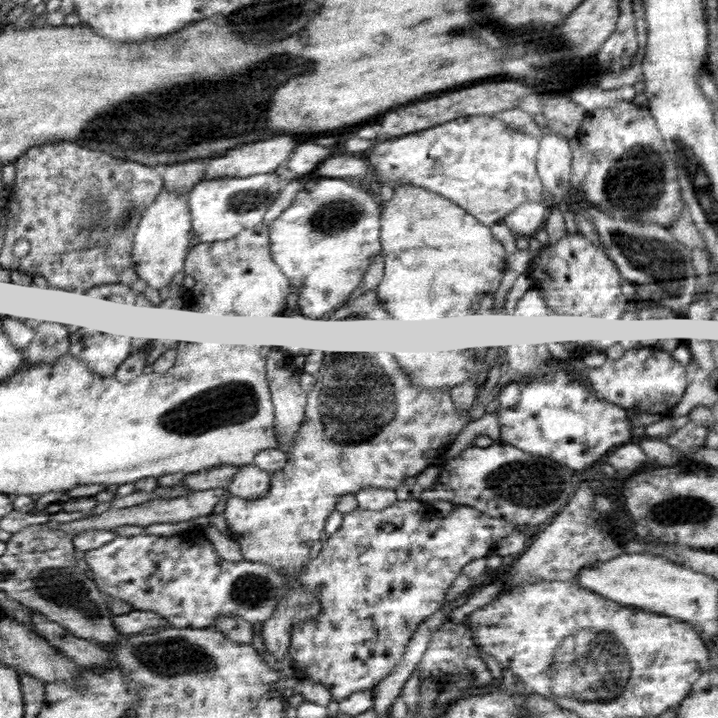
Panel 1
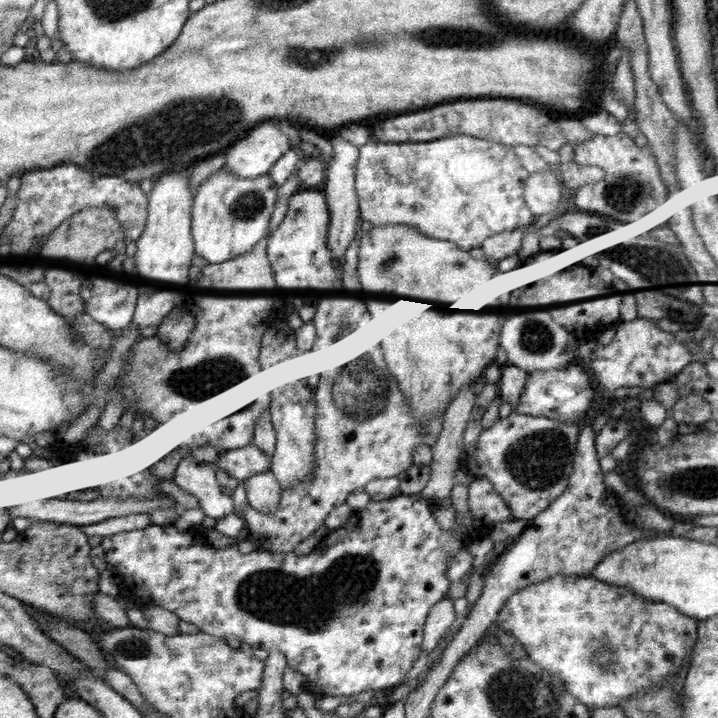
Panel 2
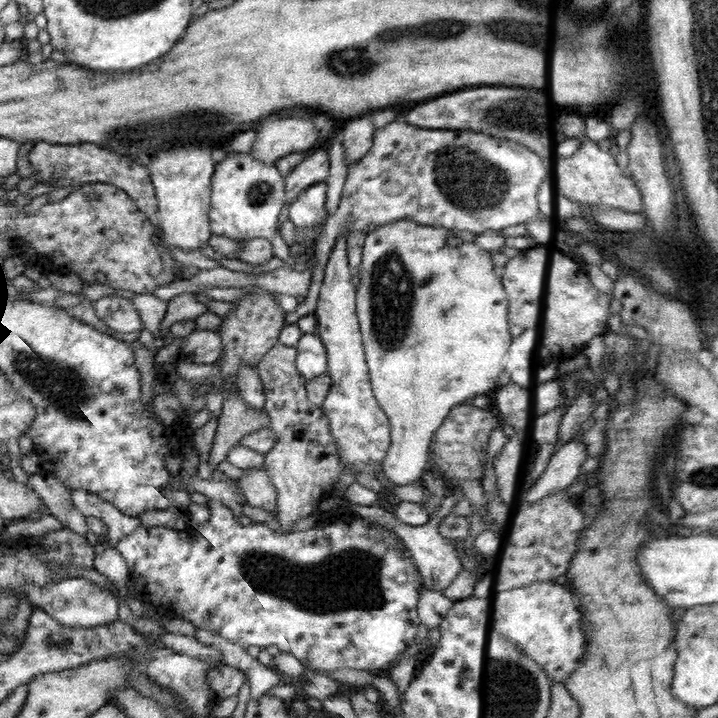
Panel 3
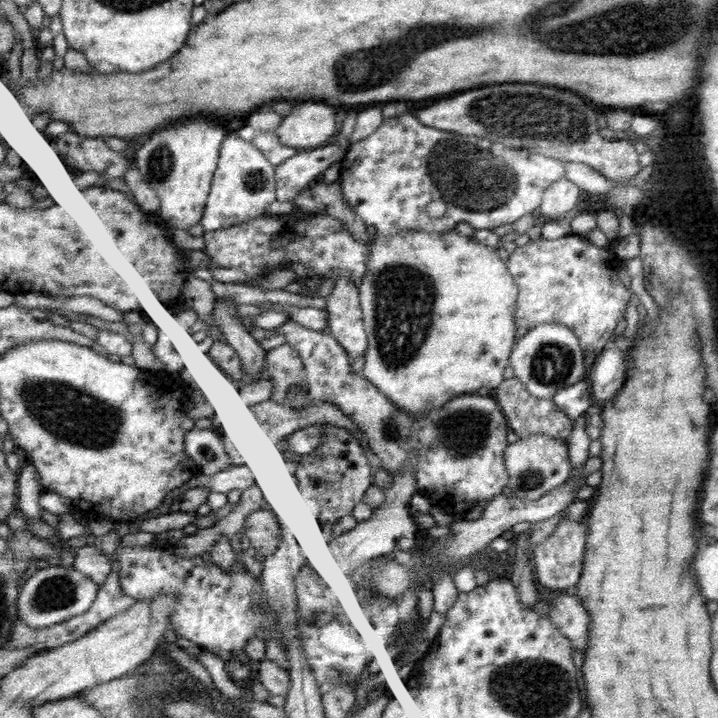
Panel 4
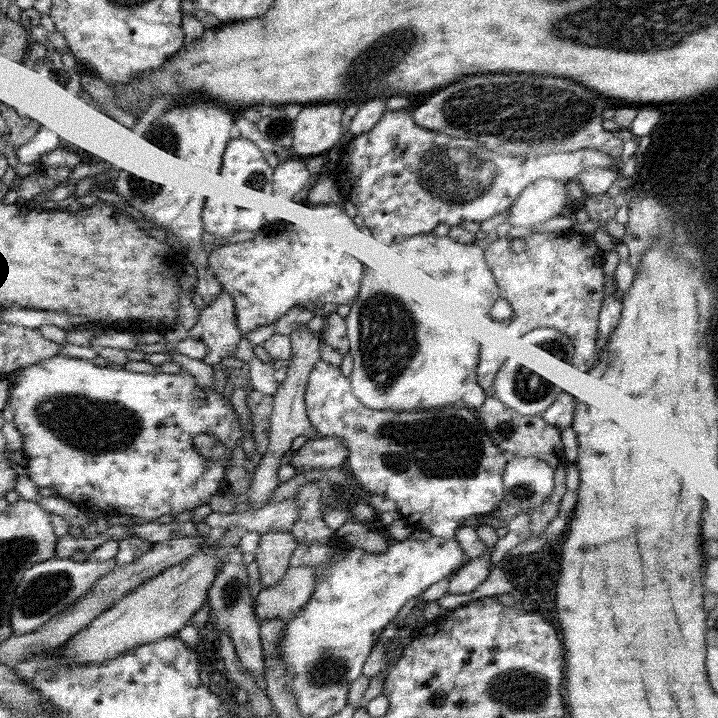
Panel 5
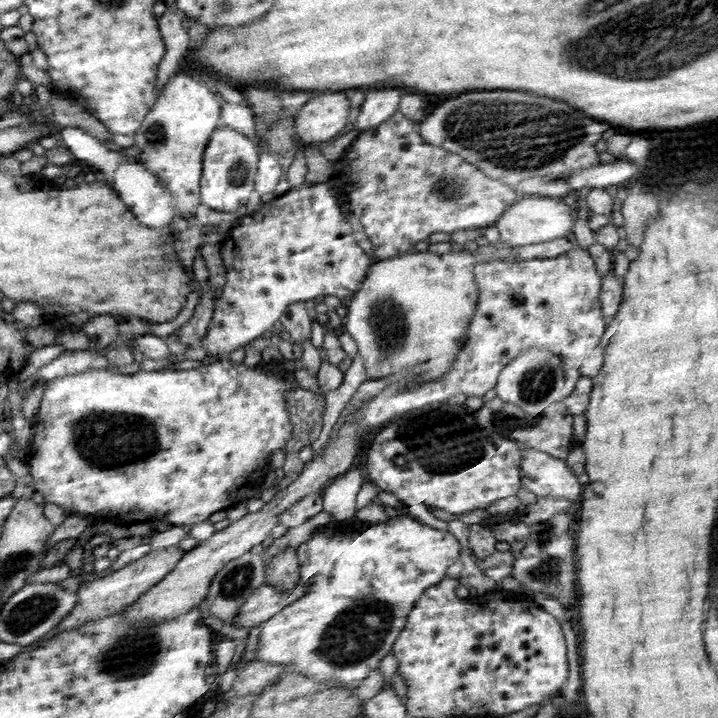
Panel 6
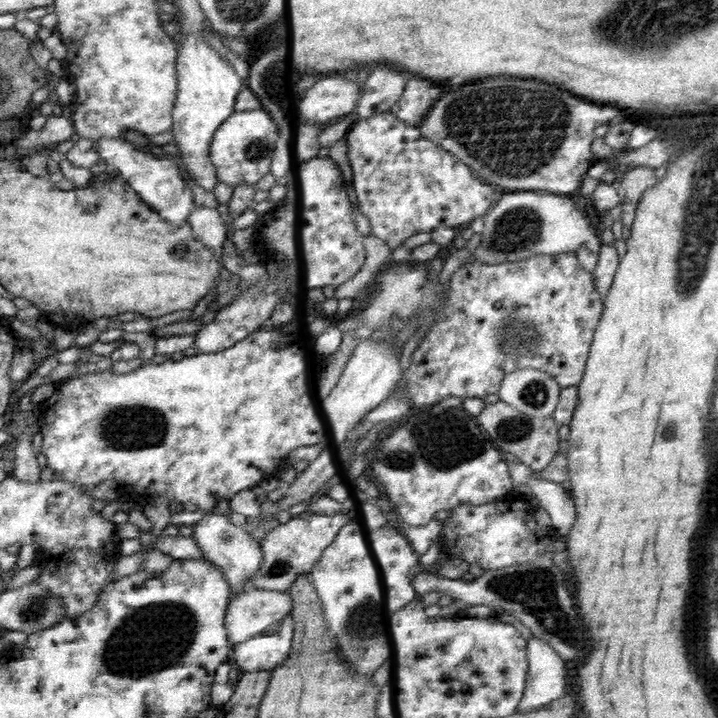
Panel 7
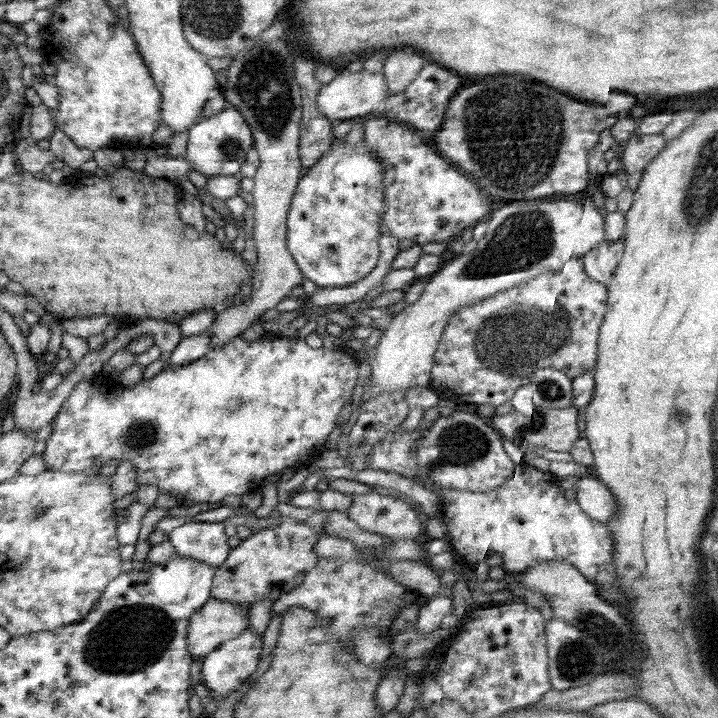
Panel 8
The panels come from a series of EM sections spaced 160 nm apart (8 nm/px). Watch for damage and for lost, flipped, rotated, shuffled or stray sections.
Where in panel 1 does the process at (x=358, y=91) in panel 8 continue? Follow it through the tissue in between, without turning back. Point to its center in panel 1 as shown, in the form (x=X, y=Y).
(x=252, y=160)

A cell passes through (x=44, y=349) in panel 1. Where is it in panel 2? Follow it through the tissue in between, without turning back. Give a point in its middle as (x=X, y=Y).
(x=65, y=289)

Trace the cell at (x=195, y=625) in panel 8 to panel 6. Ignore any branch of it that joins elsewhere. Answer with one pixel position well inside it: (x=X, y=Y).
(x=265, y=604)

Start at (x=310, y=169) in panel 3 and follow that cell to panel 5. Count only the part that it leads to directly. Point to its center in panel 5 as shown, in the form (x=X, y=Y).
(x=288, y=178)

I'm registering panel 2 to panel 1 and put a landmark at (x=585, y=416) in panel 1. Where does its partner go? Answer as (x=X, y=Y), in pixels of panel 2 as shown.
(x=588, y=385)

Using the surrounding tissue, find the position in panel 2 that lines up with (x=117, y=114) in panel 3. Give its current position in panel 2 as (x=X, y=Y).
(x=115, y=123)

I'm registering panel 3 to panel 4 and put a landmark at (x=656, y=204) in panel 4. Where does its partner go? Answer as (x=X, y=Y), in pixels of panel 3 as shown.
(x=626, y=217)

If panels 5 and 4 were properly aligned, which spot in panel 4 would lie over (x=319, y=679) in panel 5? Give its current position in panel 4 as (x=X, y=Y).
(x=330, y=672)

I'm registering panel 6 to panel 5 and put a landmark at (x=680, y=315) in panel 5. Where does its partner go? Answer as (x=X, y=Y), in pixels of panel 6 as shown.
(x=695, y=319)

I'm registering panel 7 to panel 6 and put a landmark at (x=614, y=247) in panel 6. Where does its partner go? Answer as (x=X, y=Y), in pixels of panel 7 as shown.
(x=609, y=247)

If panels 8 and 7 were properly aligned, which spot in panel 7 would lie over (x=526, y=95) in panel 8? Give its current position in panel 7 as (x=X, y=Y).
(x=521, y=91)

